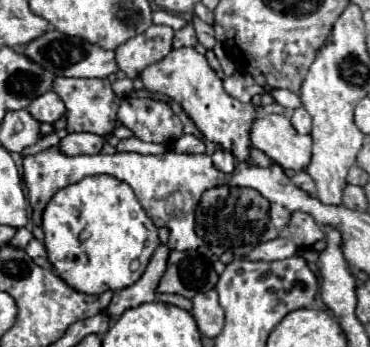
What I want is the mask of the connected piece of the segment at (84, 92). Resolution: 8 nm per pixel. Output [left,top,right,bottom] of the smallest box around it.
[53,77,121,135]

